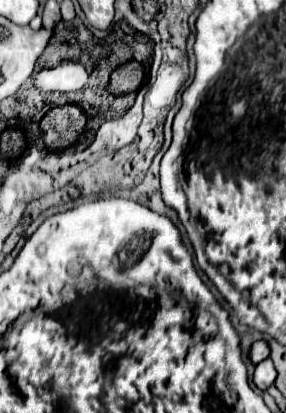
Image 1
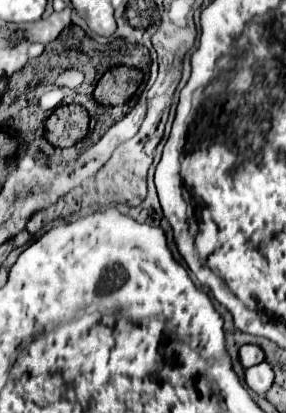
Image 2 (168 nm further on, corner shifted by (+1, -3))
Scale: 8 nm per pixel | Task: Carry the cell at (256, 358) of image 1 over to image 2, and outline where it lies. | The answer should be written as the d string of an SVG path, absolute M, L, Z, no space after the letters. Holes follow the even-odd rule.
M245 344L239 348L239 360L241 360L241 366L243 368L249 368L249 366L255 366L259 362L265 360L265 354L259 346L253 346L253 344Z

